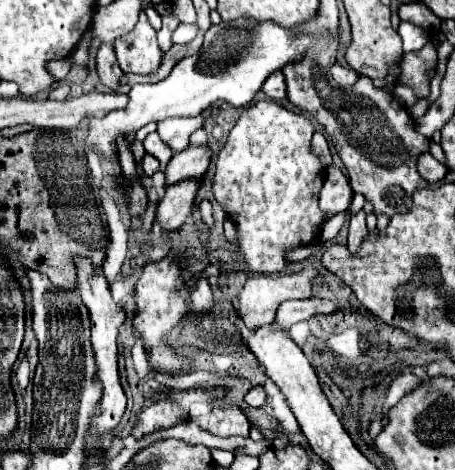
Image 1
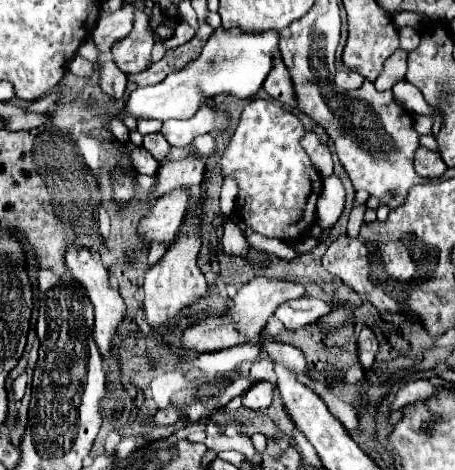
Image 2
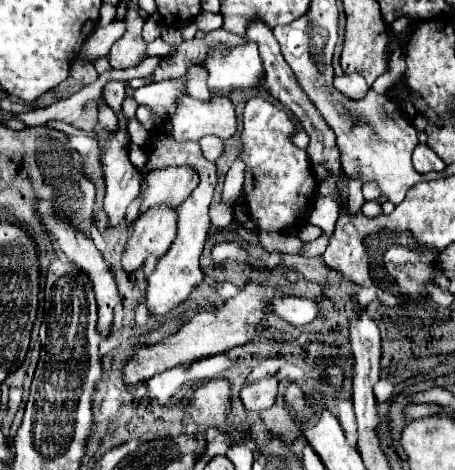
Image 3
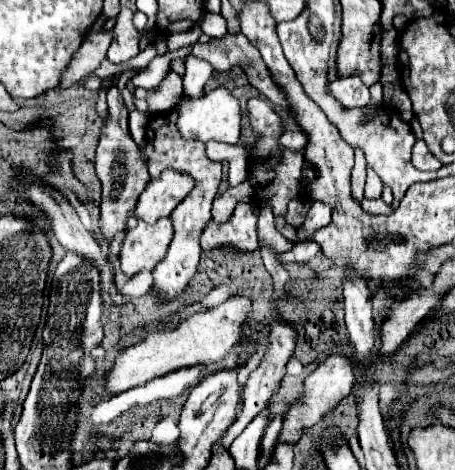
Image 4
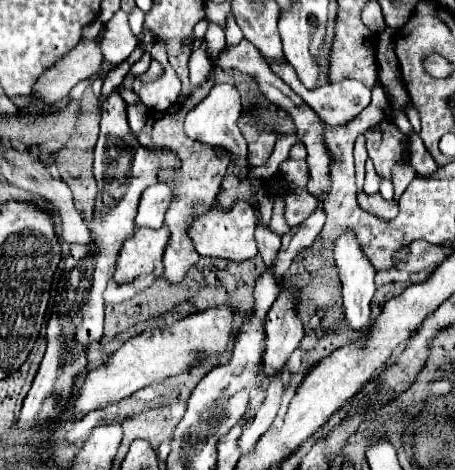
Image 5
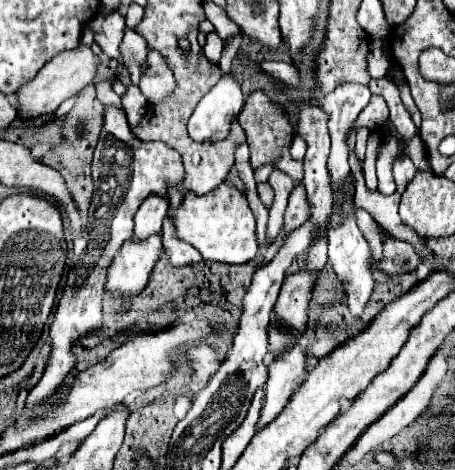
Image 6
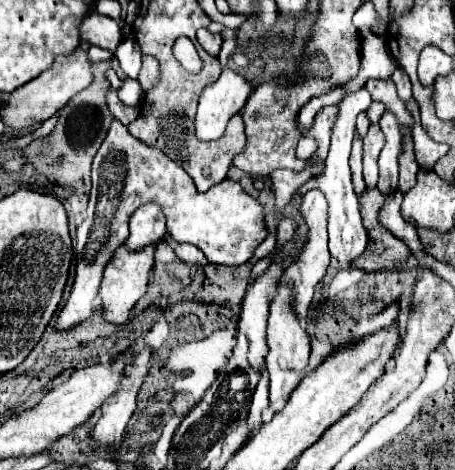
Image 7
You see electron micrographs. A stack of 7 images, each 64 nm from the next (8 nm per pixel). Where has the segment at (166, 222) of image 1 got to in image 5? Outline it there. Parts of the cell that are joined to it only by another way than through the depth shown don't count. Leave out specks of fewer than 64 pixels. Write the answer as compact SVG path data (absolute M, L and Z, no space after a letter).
M168 226L162 228L136 228L134 234L124 242L124 248L116 260L116 282L132 282L140 274L154 272L156 264L162 262L162 254L168 244Z

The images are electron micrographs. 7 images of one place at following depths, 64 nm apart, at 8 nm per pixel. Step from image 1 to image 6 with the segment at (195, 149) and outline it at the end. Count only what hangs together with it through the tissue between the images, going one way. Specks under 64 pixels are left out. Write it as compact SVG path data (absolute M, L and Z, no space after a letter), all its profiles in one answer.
M150 194L138 208L134 216L134 238L144 238L150 234L158 234L162 230L162 220L168 212L168 200L158 194Z

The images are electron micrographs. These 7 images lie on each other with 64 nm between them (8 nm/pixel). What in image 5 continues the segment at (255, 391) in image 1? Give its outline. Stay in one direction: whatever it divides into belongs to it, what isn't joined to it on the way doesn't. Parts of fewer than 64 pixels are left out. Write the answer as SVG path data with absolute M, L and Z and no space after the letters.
M284 290L284 292L276 298L276 302L272 304L272 308L270 308L270 312L268 312L268 316L266 316L266 350L264 350L264 356L262 356L262 374L264 374L264 378L260 380L258 390L250 396L250 408L248 408L246 416L244 416L244 424L248 424L248 422L254 418L256 408L258 408L258 406L264 402L264 398L266 398L266 388L268 388L270 380L272 380L276 374L280 374L280 370L286 366L286 360L288 360L290 354L298 348L302 336L304 336L304 328L302 328L302 322L298 320L296 310L294 310L294 292L292 292L292 290Z

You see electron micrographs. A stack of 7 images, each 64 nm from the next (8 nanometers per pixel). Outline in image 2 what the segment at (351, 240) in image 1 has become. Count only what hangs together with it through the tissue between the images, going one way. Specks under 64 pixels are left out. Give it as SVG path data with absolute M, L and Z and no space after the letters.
M354 204L352 212L350 212L350 220L348 220L348 236L356 238L360 234L360 228L364 224L364 212L366 212L366 204Z

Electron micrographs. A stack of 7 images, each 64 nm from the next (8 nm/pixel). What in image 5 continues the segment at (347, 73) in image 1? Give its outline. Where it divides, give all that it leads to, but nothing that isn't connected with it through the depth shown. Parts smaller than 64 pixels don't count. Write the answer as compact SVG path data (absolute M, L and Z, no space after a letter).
M274 61L270 63L270 67L307 104L316 108L316 112L324 110L324 120L328 120L328 124L346 124L370 104L370 88L366 88L358 80L348 78L309 91L288 62Z

